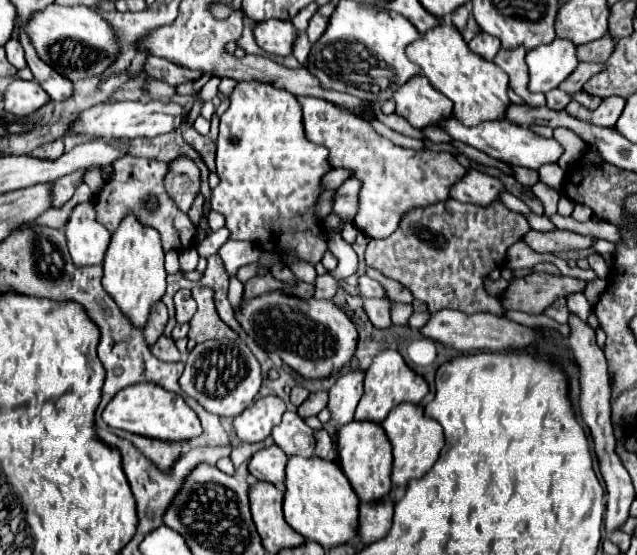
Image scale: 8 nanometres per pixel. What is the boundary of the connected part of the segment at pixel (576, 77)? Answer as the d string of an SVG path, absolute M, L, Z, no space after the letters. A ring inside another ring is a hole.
M580 62L578 68L576 68L558 88L564 90L564 92L568 92L568 94L578 92L578 90L582 90L584 82L586 82L590 76L594 76L596 72L600 72L600 70L602 70L602 64L584 64L584 62Z

